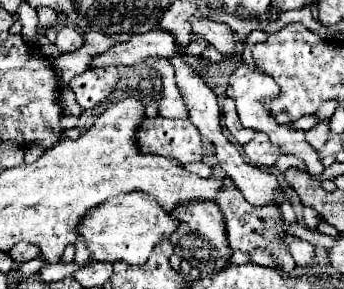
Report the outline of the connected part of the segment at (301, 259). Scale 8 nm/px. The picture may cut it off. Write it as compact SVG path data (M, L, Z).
M288 236L284 240L284 246L292 254L292 258L296 260L298 266L312 266L314 264L314 246L310 242L304 242L300 238Z

